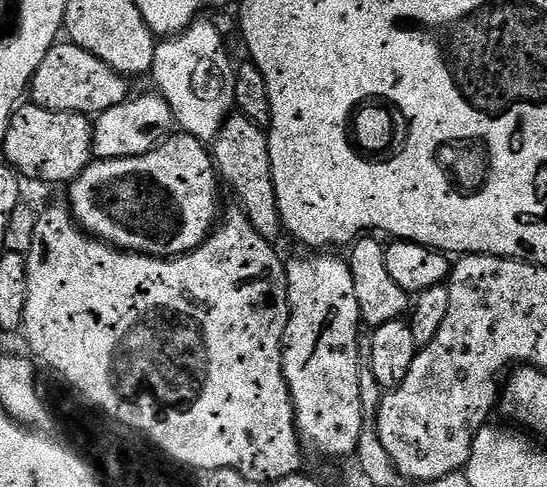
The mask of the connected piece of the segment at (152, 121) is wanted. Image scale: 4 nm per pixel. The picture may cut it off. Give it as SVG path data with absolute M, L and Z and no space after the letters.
M161 94L140 95L137 99L129 97L95 116L92 124L92 154L96 159L138 157L142 153L150 153L173 131L171 107Z

